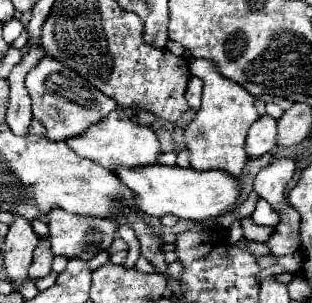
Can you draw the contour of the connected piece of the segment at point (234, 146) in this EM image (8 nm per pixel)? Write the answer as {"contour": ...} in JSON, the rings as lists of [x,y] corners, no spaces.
{"contour":[[[193,59],[189,63],[189,71],[191,75],[199,77],[203,81],[203,101],[201,101],[201,109],[195,113],[193,121],[185,127],[185,147],[189,149],[189,159],[191,159],[191,167],[199,169],[199,171],[207,171],[207,169],[227,169],[235,175],[241,175],[243,165],[247,163],[247,153],[245,153],[245,135],[249,131],[249,127],[259,119],[255,105],[253,105],[253,97],[235,81],[223,77],[217,69],[215,63],[207,61],[207,59]]]}

